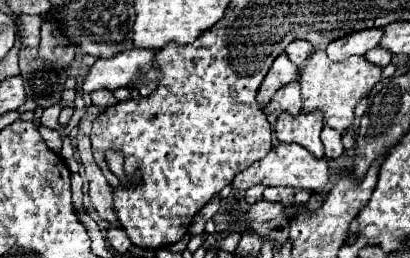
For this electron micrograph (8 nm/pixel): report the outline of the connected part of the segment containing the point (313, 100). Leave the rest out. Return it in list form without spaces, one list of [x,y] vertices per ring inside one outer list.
[[[324,50],[314,52],[302,72],[300,72],[300,86],[302,86],[302,110],[304,112],[322,112],[324,114],[324,124],[338,130],[346,132],[352,122],[354,122],[354,108],[358,100],[374,88],[374,84],[380,80],[382,68],[376,68],[374,64],[368,64],[362,56],[350,56],[344,62],[330,62]]]

